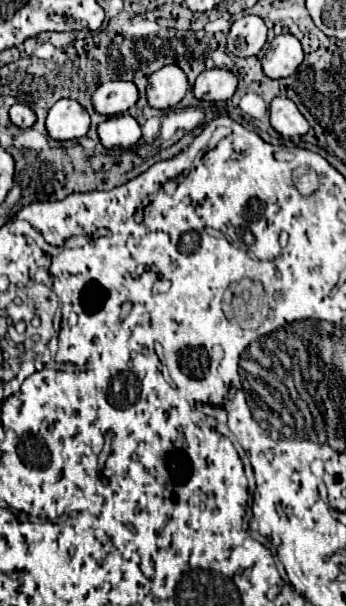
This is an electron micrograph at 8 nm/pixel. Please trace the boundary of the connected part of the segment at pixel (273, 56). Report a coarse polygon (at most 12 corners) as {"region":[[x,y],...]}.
{"region":[[293,34],[275,36],[261,62],[273,80],[303,62]]}

